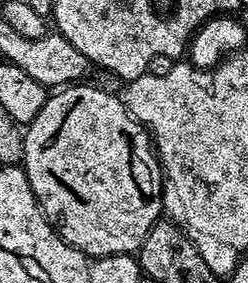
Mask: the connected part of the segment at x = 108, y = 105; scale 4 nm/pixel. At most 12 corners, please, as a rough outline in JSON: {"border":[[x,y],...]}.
{"border":[[77,82],[23,129],[44,216],[89,258],[136,254],[160,157],[123,99]]}

